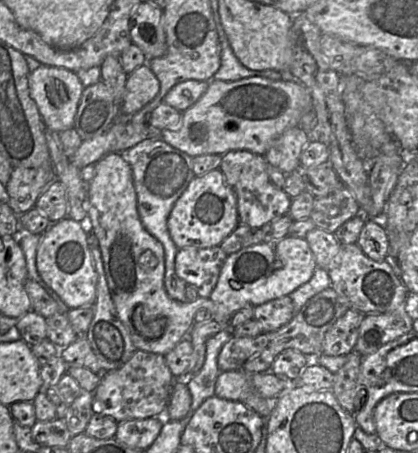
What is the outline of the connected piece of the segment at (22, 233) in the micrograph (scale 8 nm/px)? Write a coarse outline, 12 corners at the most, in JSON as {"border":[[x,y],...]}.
{"border":[[19,223],[16,240],[25,257],[28,277],[40,285],[66,314],[69,308],[41,279],[36,269],[36,251],[41,234]]}

